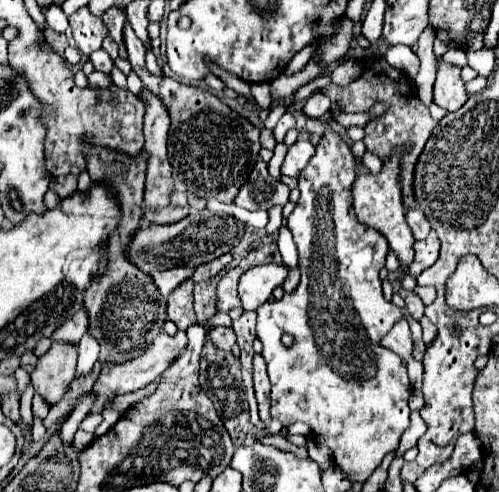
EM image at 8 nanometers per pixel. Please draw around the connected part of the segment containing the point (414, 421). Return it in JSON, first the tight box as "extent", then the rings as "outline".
{"extent":[397,411,425,455],"outline":[[[413,411],[411,413],[411,425],[405,429],[405,433],[403,433],[403,437],[401,437],[401,443],[399,443],[399,449],[397,449],[397,453],[399,455],[403,455],[407,449],[411,449],[411,447],[415,447],[417,445],[417,441],[419,441],[419,437],[425,433],[425,421],[421,419],[421,415],[419,415],[419,411]]]}

